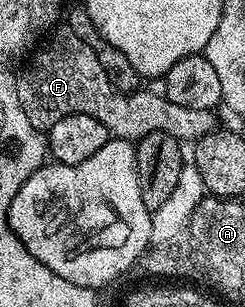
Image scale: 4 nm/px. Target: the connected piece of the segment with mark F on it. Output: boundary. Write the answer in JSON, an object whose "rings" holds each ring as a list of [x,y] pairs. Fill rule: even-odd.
{"rings":[[[69,29],[61,30],[55,30],[41,44],[43,47],[29,56],[31,59],[26,72],[16,79],[22,108],[28,113],[28,121],[32,121],[38,131],[49,132],[60,117],[73,115],[96,117],[100,125],[110,130],[113,138],[131,141],[143,139],[148,133],[164,133],[179,141],[197,141],[215,130],[214,111],[188,109],[185,105],[176,105],[176,101],[168,101],[165,94],[153,95],[147,89],[129,93],[116,89],[116,85],[108,81],[108,73],[104,73],[100,66],[100,57],[96,57],[93,42],[76,37],[76,33]]]}

